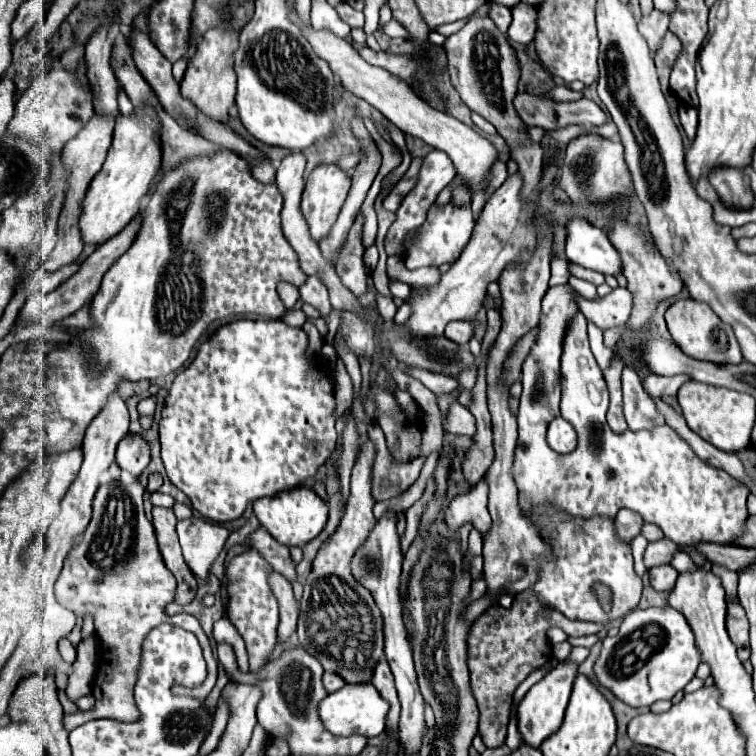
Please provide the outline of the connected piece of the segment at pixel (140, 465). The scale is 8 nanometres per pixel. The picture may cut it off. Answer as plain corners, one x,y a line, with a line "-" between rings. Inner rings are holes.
126,435
126,439
118,443
116,463
120,469
132,473
134,477
140,477
140,473
150,463
150,445
140,435

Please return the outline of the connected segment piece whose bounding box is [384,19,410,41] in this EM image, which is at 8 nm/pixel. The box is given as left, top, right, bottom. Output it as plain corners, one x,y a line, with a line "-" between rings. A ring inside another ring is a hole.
394,19
384,25
384,33
386,33
388,37
396,37
396,39
400,37
400,39
406,39
406,41
408,41
408,37
410,37
410,33
408,33
398,21
394,21

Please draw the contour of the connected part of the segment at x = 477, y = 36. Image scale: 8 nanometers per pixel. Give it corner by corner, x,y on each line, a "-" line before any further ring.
472,17
458,33
450,35
444,43
448,53
448,73
454,89
460,99
468,105
470,111
482,115
490,121
496,131
504,137
510,147
510,157
518,163
518,171
524,179
522,195
530,197
538,189
540,169
542,169
542,147
528,137
528,127
518,119
514,111
514,95
518,93
520,67
514,49
510,47
506,35
498,31
490,17

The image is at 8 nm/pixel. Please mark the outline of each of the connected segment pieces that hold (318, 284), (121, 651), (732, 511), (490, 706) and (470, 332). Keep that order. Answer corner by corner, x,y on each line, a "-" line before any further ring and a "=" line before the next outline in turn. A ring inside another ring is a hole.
310,275
306,279
306,283
300,287
300,297
304,299
304,303
310,303
314,307
320,309
322,317
328,315
328,311
332,309
330,301
328,301
328,291
326,291
326,285
322,283
322,279
=
118,481
100,487
94,497
92,521
84,535
78,539
78,545
66,557
64,569
56,581
58,603
78,617
92,615
96,637
100,643
96,679
92,683
92,695
96,699
94,711
78,711
72,715
64,715
64,727
68,731
90,719
140,719
140,711
132,697
132,689
138,677
140,649
146,633
150,633
150,629
160,623
172,623
186,631
192,631
202,645
204,659
208,665
208,677
198,689
174,689
174,693
206,699
216,683
218,661
212,655
210,641
202,631
198,619
192,615
170,617
164,611
166,605
174,601
176,579
162,561
154,527
144,515
142,495
144,487
140,485
140,481
134,481
130,487
124,487
=
564,283
564,285
554,285
554,287
550,287
550,289
546,291
546,295
544,295
544,299
542,299
542,317
540,317
540,325
538,325
538,337
536,337
536,343
534,343
530,355
526,357
526,361
524,361
524,365
522,365
522,387
524,387
524,389
522,389
522,397
520,397
520,411
517,413
518,440
514,455
514,481
516,485
518,485
518,491
520,491
518,503
520,503
522,515
524,515
526,519
530,519
532,527
536,527
536,531
538,531
538,535
540,535
540,527
538,527
538,523
534,521
534,507
536,507
536,505
552,505
556,511
562,511
562,513
566,513
566,515
570,515
570,517
582,517
582,519
590,519
590,517
596,517
596,515
614,517
620,509
626,507
626,509
630,509
630,511
634,511
634,513
640,513
646,523
658,525
658,527
664,531
664,535
666,535
668,539
672,539
672,541
676,541
676,543
680,543
680,545
694,545
694,543
700,543
700,541
704,541
704,543
720,543
720,545
732,545
732,543
736,543
736,539
738,539
738,535
742,535
742,527
744,527
744,523
746,523
746,519
748,519
746,497
748,497
750,491
748,491
744,485
736,483
736,479
732,479
730,475
726,475
726,471
714,469
714,467
710,467
708,463
704,463
702,459
698,459
696,453
688,447
688,443
686,443
684,439
680,439
680,437
676,435
676,431
672,431
668,425
660,425
660,427
654,427
654,429
648,429
648,431
640,431
640,433
626,431
626,433
622,433
622,435
612,433
612,429
606,425
606,409
608,409
606,381
604,381
602,371
600,371
600,367
598,367
598,363
596,363
596,359
594,359
594,355
592,355
592,351
590,351
588,333
586,333
586,317
584,317
584,315
578,315
578,303
574,303
574,295
576,295
576,289
574,289
572,285
568,285
568,283
-
558,403
560,403
562,417
574,427
578,439
588,439
588,445
578,445
578,447
572,451
572,455
560,455
560,453
552,451
552,449
548,447
548,443
546,443
546,429
548,429
548,423
550,423
550,421
556,417
556,413
558,413
=
532,591
518,593
510,609
504,609
500,605
488,607
474,621
468,637
468,669
472,683
470,687
480,711
478,735
482,737
486,747
500,747
504,743
512,695
516,687
534,671
534,667
542,667
552,657
552,645
546,637
546,631
550,627
560,627
570,637
596,635
604,629
604,625
600,623
572,621
566,619
560,611
550,611
550,607
542,607
542,603
538,603
538,595
534,595
-
508,665
512,665
512,669
=
452,321
446,325
444,335
456,343
468,343
474,337
474,327
468,321

